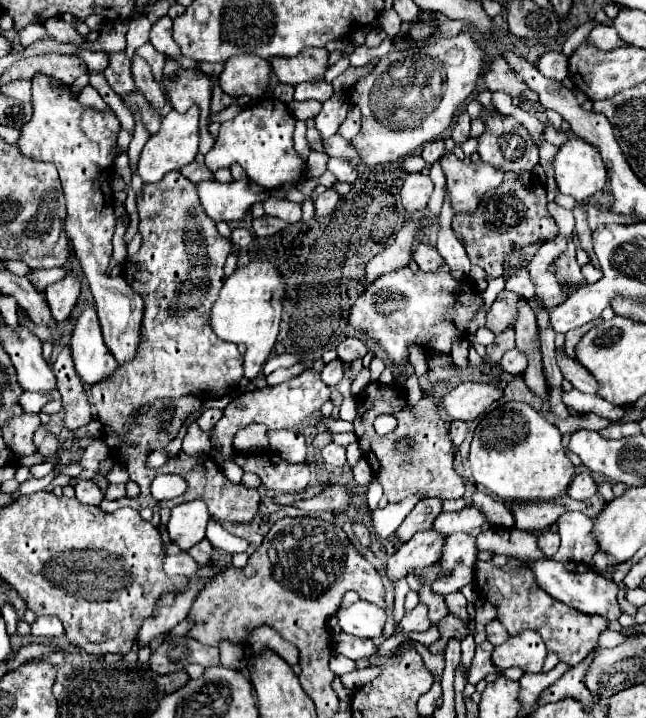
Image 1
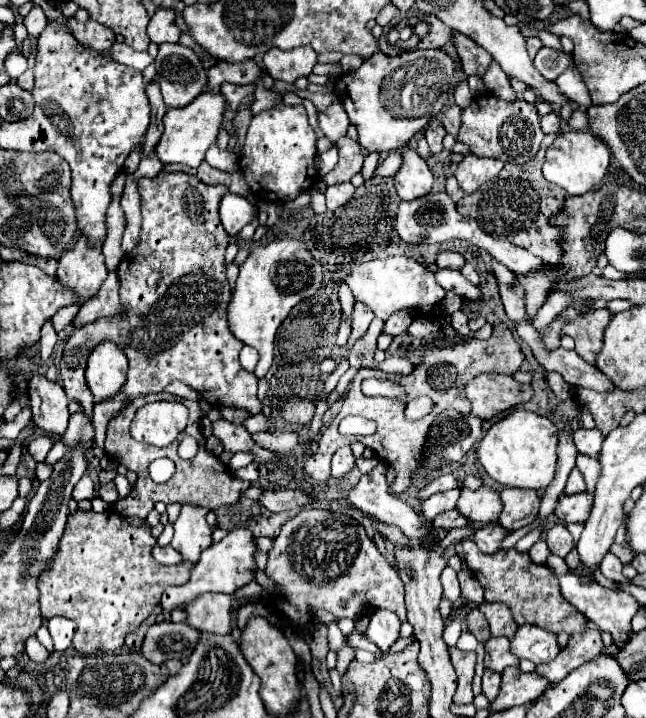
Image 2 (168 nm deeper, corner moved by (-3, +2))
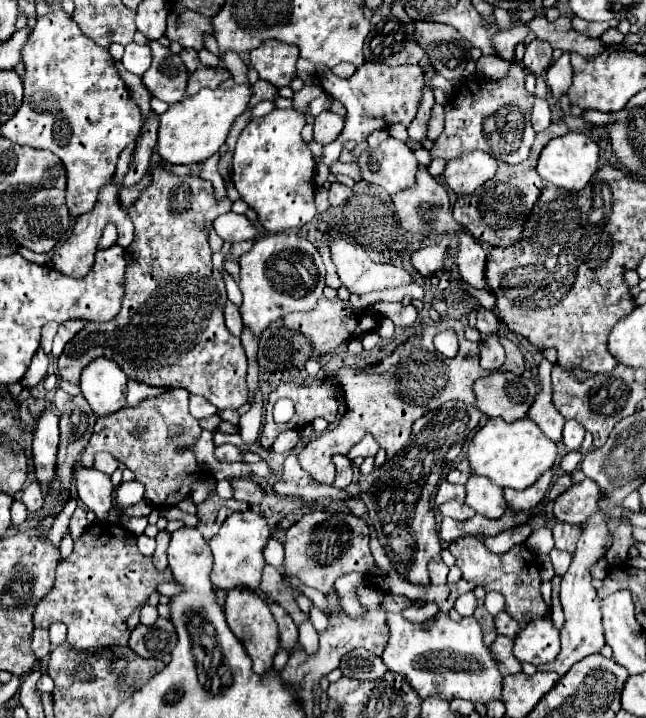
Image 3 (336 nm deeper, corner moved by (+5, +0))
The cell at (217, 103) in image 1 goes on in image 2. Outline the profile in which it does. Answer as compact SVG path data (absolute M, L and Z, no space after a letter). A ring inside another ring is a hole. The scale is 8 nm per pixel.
M226 84L224 88L220 88L220 94L226 98L228 110L238 110L240 102L254 92L254 86L232 86L232 84ZM224 88L228 88L228 90L224 90Z

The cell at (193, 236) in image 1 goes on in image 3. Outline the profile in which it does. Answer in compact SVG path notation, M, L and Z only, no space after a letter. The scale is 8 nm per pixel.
M152 166L150 168L150 174L152 174L152 182L142 190L142 194L138 196L138 200L134 202L132 206L132 212L128 212L128 216L132 218L134 222L134 240L132 244L128 246L126 250L126 260L128 260L128 268L126 268L126 294L124 294L124 304L122 304L122 310L120 314L116 316L116 320L112 322L100 322L100 324L86 324L64 348L60 360L58 360L58 372L60 372L60 378L62 380L68 380L68 382L74 382L78 384L80 380L80 372L88 366L88 362L92 362L94 358L110 358L114 362L118 362L118 366L126 372L128 378L134 378L134 380L140 380L140 382L146 382L150 386L162 386L162 388L186 388L190 394L200 394L204 396L208 402L212 402L218 410L224 410L224 408L240 408L242 404L246 404L248 400L248 390L246 390L246 368L248 368L248 362L246 362L246 354L244 354L244 348L240 344L240 338L232 336L224 324L224 304L226 304L226 286L224 286L224 280L222 280L222 274L212 266L212 250L208 246L208 230L214 222L216 216L228 212L226 208L230 206L224 206L222 202L216 202L214 200L214 188L212 188L212 182L208 180L202 180L198 176L176 176L172 172L166 172L162 166Z

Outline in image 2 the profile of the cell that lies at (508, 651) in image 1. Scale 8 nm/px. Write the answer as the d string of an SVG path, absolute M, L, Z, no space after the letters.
M524 624L518 626L514 638L510 640L510 652L534 664L546 664L558 656L560 648L554 634L532 624Z

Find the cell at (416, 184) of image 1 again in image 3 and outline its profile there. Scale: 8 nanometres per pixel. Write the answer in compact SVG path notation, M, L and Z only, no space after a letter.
M386 138L376 148L366 146L356 162L360 166L362 180L382 186L388 194L414 184L418 162L414 152L400 140Z

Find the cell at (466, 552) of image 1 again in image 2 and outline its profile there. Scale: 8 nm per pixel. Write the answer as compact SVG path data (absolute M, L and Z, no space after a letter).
M488 524L488 526L478 528L478 530L474 532L472 540L476 542L476 546L478 546L480 552L492 554L492 552L498 550L498 544L500 544L500 540L502 540L506 534L508 534L508 532L506 532L502 526L490 526L490 524Z

